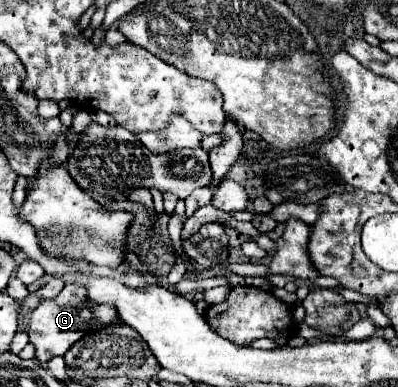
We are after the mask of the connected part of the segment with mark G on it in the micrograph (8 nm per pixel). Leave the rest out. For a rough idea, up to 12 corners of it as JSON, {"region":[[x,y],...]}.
{"region":[[65,285],[17,321],[41,363],[119,323],[111,305]]}

